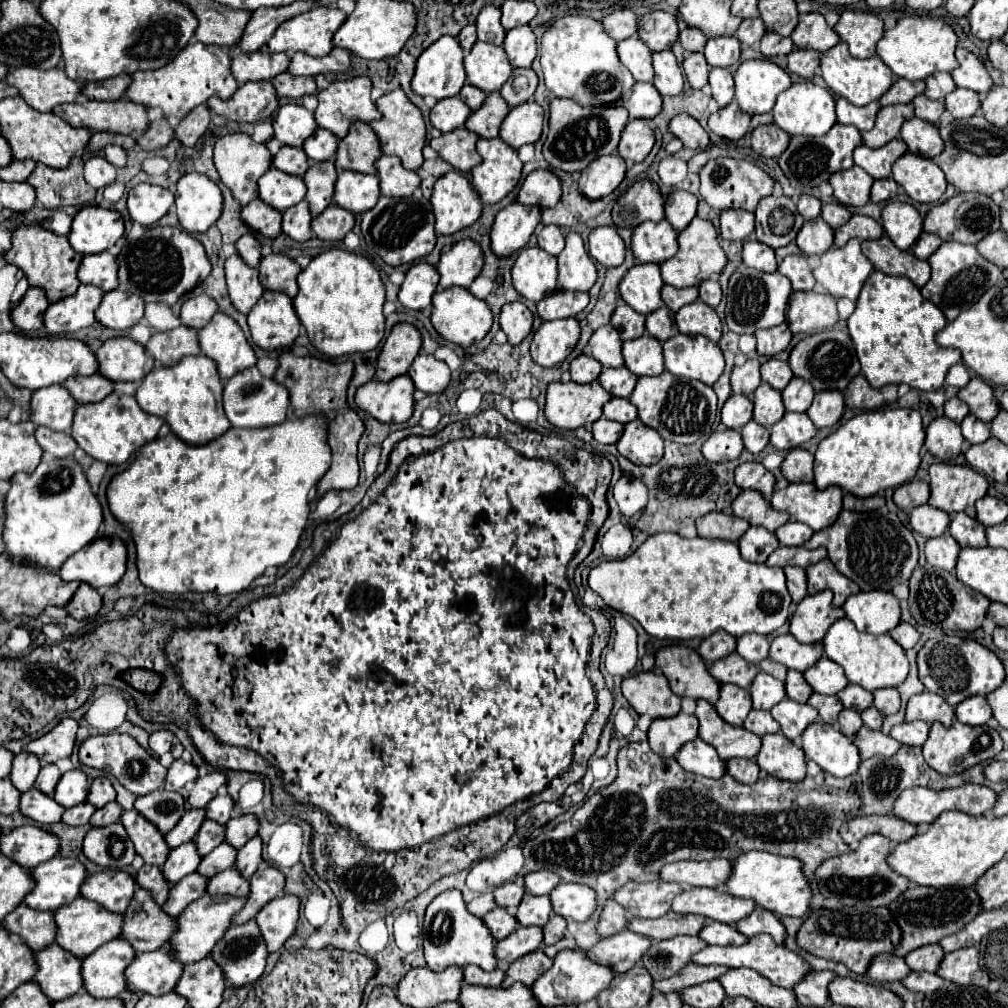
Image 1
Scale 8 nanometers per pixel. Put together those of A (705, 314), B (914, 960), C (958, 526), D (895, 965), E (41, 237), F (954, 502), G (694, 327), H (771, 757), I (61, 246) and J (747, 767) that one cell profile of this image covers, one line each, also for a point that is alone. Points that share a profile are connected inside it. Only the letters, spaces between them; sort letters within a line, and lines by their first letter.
A G
B
C
D
E I
F
H
J

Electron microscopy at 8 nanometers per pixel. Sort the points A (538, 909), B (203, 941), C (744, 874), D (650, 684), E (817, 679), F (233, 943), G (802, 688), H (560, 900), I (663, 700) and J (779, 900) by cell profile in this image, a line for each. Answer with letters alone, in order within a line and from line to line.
A
B
C J
D I
E
F
G
H

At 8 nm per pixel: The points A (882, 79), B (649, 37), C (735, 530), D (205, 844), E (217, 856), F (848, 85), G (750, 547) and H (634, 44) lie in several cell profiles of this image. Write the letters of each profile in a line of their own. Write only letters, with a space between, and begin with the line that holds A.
A F
B
C
D
E
G
H

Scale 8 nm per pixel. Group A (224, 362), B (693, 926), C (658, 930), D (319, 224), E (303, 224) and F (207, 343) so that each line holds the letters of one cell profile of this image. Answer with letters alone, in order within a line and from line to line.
A F
B C
D
E

